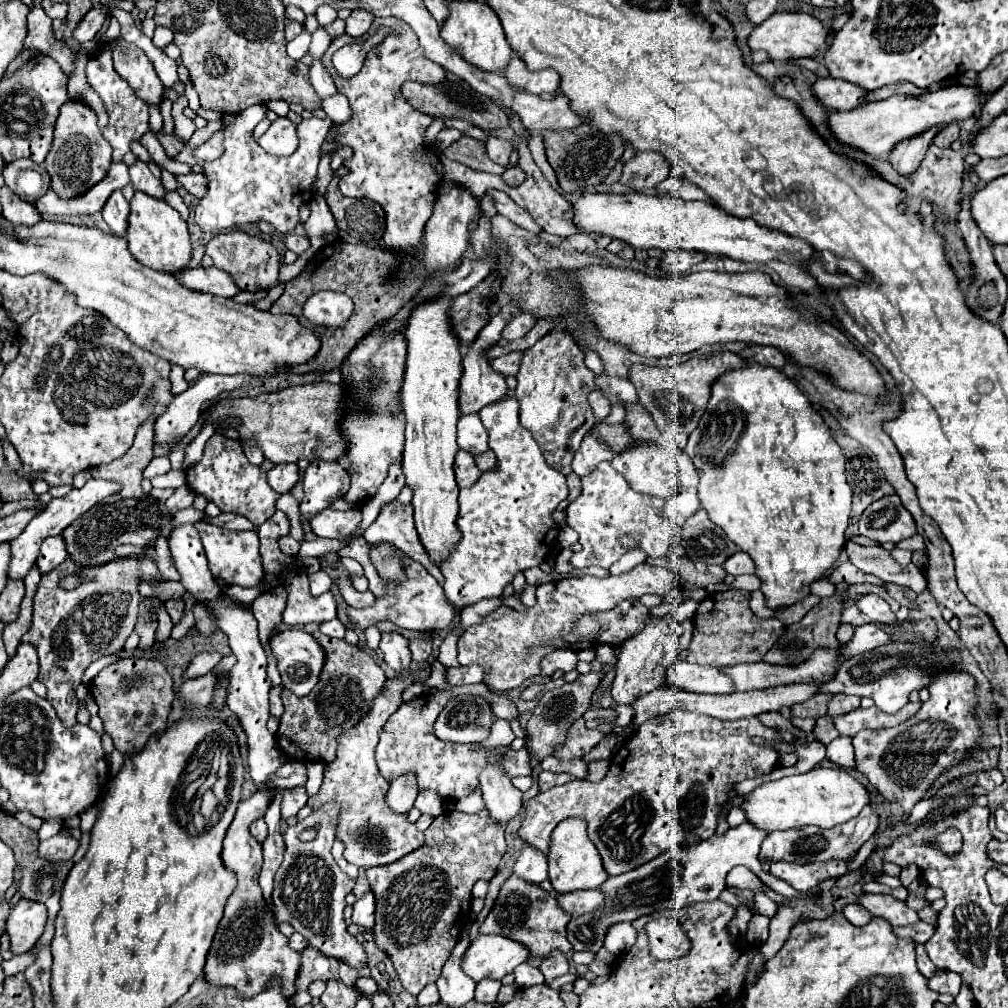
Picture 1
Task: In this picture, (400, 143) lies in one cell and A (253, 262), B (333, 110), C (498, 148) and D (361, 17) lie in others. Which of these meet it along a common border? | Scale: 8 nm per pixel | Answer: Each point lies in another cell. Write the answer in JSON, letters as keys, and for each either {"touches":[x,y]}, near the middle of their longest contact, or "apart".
{"A":"apart","B":{"touches":[349,105]},"C":"apart","D":{"touches":[361,36]}}

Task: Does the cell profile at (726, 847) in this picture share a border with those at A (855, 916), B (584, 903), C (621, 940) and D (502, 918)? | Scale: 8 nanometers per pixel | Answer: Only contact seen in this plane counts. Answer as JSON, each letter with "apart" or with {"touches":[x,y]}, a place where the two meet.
{"A":"apart","B":{"touches":[598,909]},"C":{"touches":[611,925]},"D":{"touches":[566,934]}}

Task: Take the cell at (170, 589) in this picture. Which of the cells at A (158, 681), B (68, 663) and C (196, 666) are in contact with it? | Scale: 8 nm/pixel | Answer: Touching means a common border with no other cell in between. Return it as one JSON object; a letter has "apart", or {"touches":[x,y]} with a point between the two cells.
{"A":"apart","B":{"touches":[139,590]},"C":"apart"}

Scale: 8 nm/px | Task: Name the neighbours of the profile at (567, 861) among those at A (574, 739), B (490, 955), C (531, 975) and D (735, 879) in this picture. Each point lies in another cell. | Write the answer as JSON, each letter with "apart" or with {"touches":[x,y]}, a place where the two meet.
{"A":"apart","B":"apart","C":"apart","D":"apart"}

